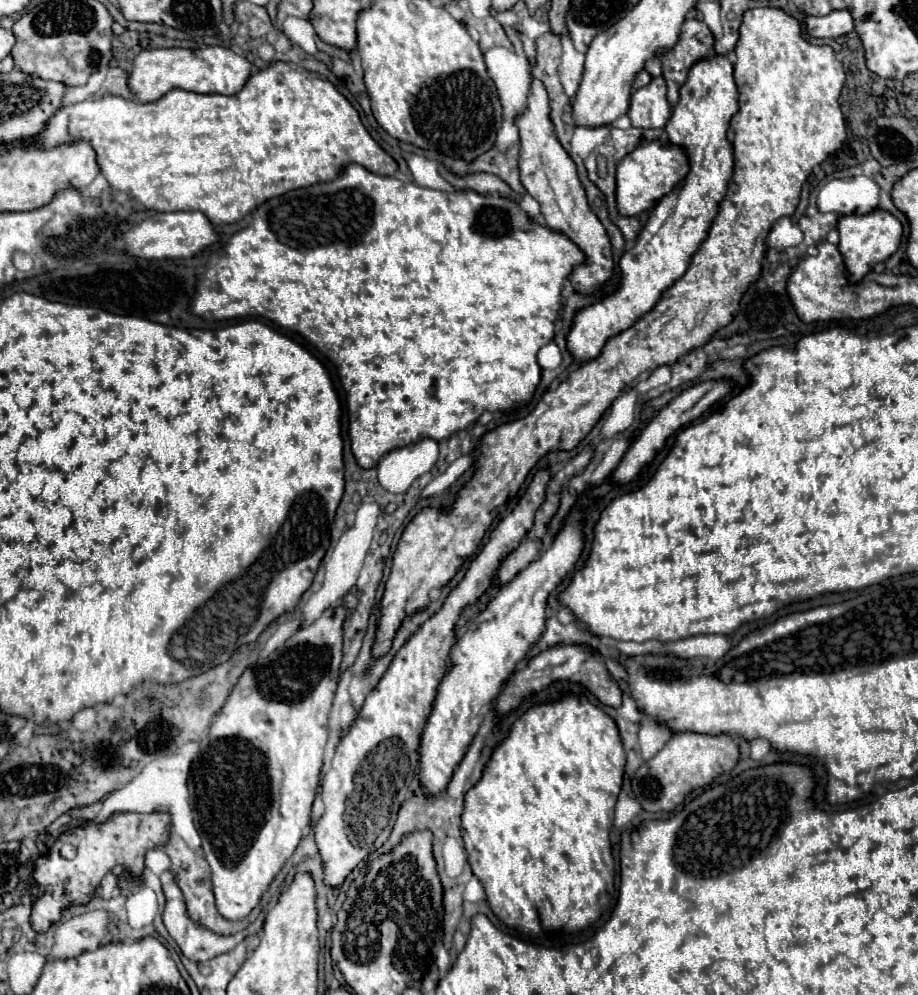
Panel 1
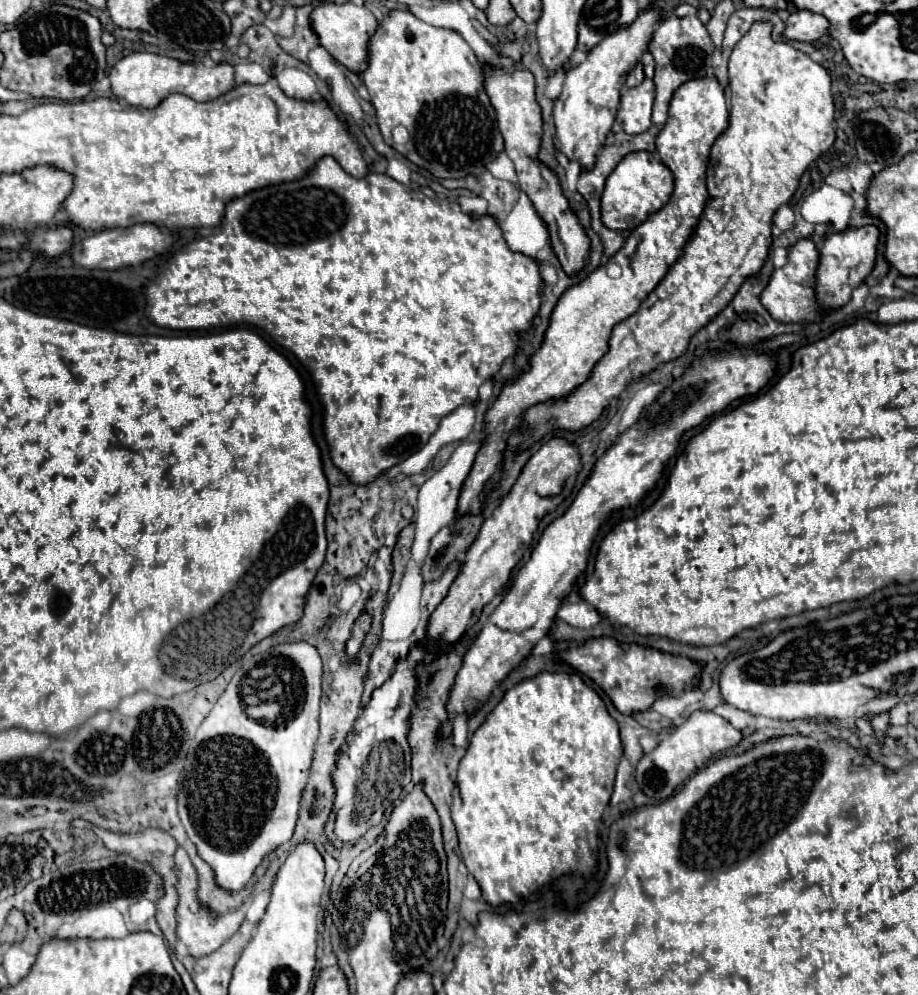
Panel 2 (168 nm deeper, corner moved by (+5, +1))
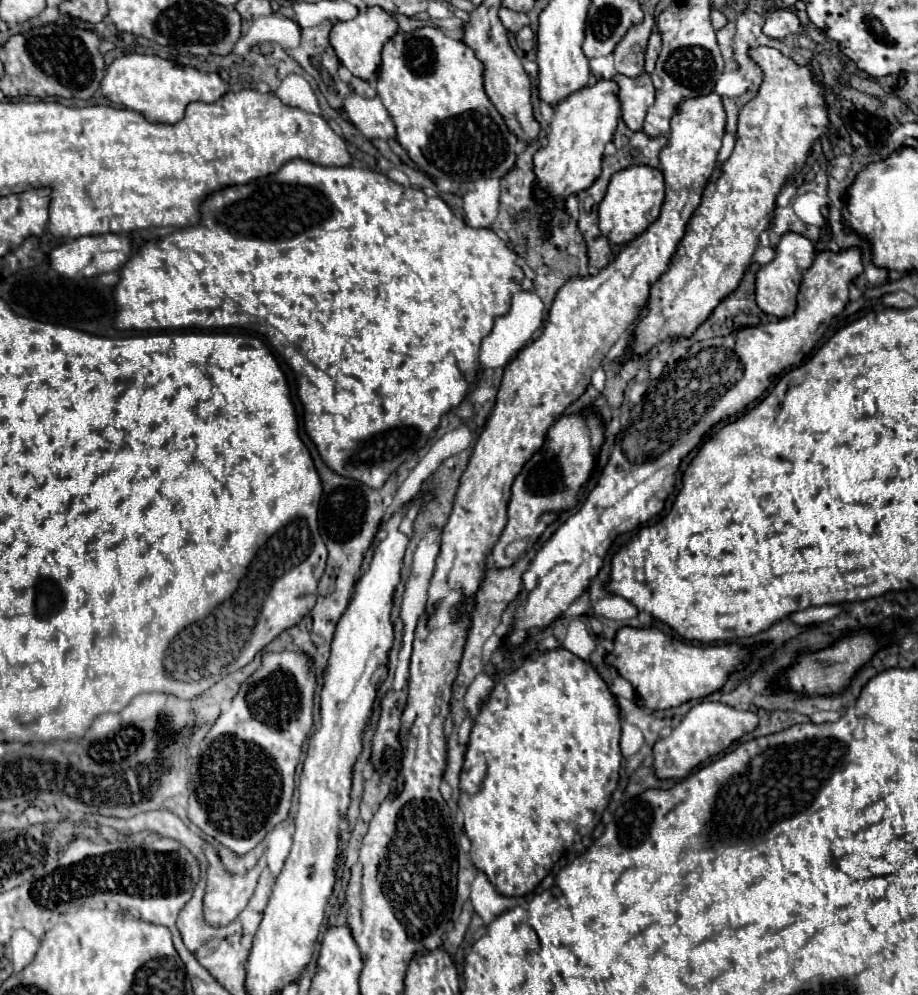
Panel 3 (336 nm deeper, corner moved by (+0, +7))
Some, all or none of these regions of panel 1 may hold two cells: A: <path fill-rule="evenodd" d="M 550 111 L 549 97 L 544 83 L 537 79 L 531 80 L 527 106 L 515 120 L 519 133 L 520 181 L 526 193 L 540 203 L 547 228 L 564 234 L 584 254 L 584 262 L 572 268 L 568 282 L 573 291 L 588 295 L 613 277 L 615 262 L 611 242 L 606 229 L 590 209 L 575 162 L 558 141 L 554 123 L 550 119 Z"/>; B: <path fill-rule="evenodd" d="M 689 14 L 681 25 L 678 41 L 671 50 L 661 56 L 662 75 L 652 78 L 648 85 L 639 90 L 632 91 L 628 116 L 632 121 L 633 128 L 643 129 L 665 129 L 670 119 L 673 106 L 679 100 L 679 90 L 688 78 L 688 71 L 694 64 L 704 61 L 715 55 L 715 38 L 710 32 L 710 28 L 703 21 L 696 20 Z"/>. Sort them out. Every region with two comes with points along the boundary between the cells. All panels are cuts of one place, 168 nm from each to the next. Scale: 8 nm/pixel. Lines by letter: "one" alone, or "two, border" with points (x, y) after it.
A: one
B: two, border (661, 76), (665, 82), (666, 99), (672, 107)

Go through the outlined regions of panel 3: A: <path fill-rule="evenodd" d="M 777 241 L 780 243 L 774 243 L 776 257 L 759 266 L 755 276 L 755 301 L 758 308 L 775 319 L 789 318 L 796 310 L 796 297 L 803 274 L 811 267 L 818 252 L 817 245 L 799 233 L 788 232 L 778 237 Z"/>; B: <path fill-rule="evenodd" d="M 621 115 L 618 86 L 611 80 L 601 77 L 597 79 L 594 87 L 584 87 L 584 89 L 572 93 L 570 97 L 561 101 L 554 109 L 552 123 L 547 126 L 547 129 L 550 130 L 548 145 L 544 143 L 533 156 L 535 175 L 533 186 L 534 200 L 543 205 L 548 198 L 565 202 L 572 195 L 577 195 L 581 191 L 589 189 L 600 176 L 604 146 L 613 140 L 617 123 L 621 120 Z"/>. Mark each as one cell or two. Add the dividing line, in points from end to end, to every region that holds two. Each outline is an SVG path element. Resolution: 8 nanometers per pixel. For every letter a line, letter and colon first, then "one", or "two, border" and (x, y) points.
A: one
B: one

